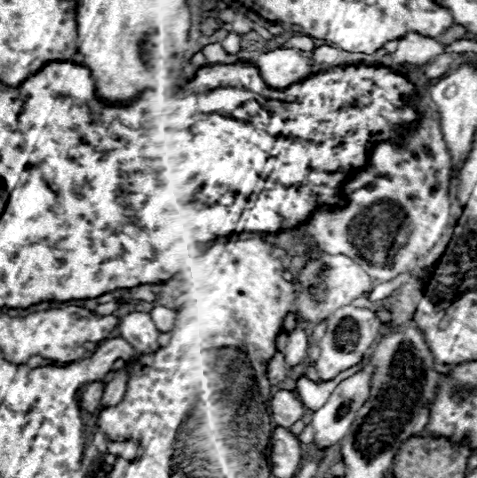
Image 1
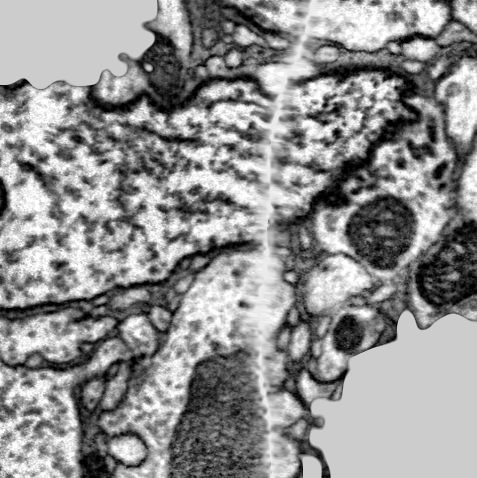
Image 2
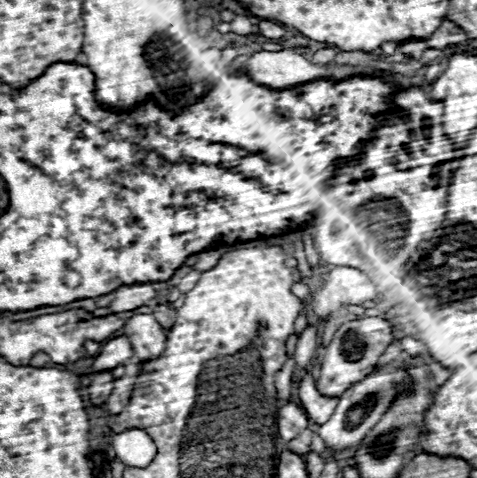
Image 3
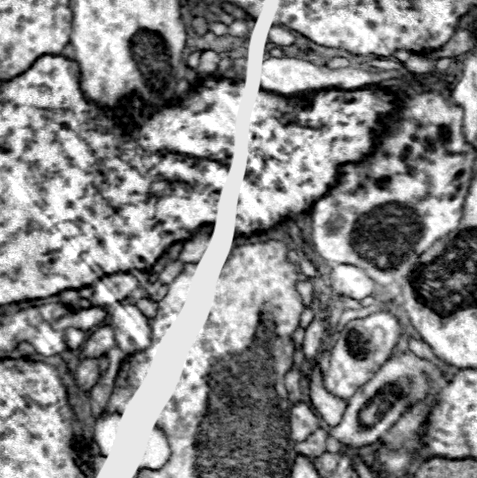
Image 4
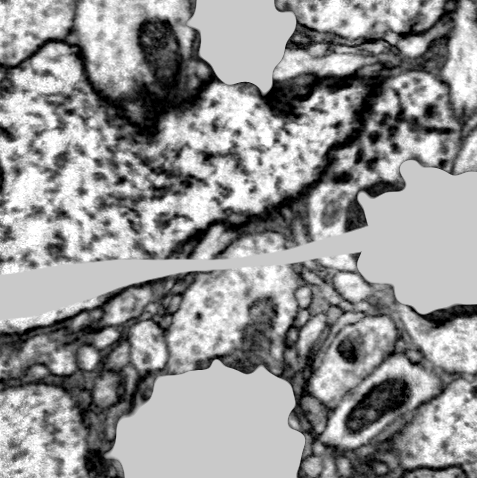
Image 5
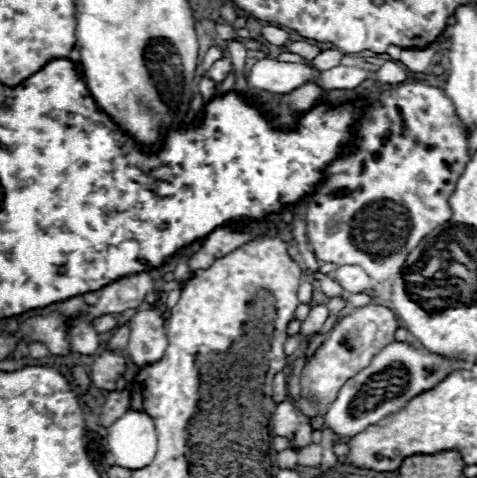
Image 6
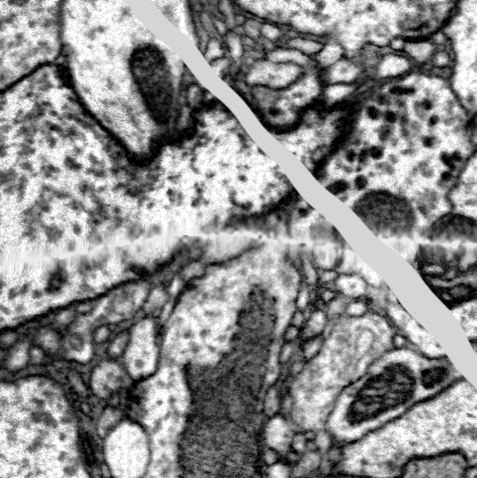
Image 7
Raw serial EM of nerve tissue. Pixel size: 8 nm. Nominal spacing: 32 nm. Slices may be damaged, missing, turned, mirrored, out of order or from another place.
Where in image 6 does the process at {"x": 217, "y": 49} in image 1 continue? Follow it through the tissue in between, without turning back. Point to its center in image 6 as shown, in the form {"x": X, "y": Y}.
{"x": 221, "y": 70}

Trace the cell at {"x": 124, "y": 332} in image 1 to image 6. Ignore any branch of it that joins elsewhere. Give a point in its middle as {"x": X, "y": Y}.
{"x": 148, "y": 343}

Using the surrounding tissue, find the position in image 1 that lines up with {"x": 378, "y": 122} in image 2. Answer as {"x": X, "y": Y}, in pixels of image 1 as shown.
{"x": 376, "y": 122}

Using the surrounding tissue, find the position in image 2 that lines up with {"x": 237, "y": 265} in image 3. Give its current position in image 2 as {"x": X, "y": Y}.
{"x": 231, "y": 266}

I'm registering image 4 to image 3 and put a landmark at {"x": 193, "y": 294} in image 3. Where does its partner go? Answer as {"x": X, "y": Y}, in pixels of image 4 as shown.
{"x": 176, "y": 285}

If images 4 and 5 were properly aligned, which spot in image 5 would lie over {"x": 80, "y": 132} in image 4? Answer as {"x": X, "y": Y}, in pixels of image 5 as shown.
{"x": 89, "y": 121}

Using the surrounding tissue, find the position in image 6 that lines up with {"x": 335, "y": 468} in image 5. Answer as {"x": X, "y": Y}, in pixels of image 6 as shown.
{"x": 333, "y": 457}

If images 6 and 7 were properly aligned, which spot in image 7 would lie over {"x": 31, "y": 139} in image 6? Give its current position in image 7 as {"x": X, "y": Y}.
{"x": 21, "y": 141}

